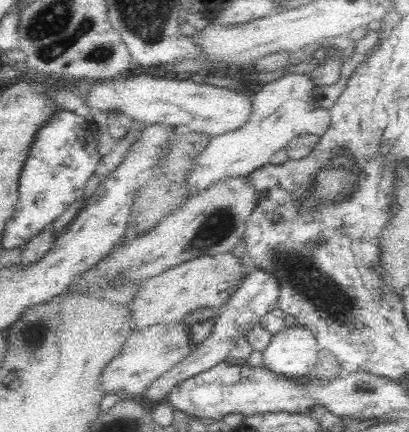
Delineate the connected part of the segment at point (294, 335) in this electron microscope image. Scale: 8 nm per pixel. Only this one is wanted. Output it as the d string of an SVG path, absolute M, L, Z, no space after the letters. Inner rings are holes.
M289 323L272 336L269 345L261 352L261 365L276 376L309 380L314 377L312 369L320 350L309 330Z

